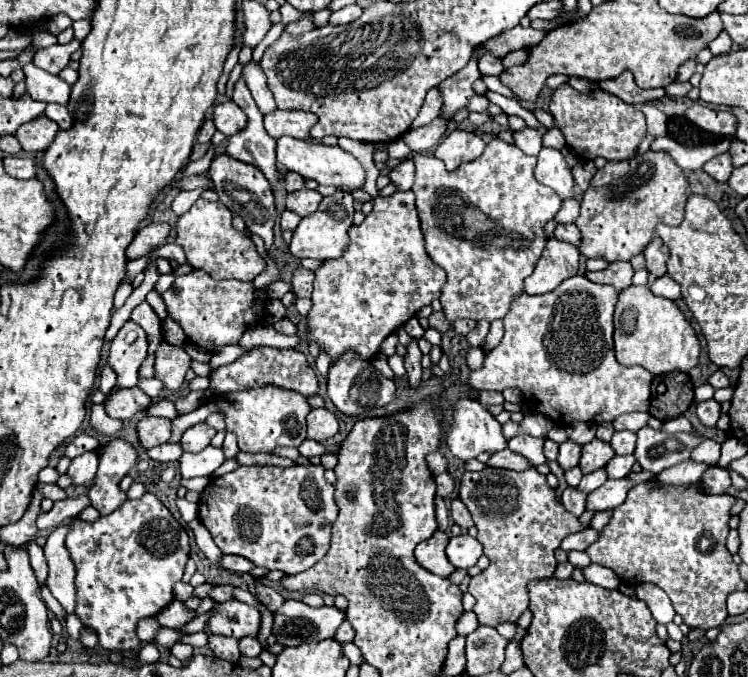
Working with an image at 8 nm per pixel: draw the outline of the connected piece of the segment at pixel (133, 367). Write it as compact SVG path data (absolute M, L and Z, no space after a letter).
M126 321L110 347L108 365L118 375L118 387L134 387L138 383L138 369L148 355L148 339L144 329Z

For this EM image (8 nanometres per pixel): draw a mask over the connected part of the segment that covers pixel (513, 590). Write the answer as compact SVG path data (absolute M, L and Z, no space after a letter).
M484 467L478 473L466 471L460 481L460 499L472 513L474 525L478 529L478 541L484 545L484 555L488 557L490 565L476 577L470 579L468 591L476 599L474 613L480 625L496 627L500 623L514 623L524 609L528 609L528 583L536 579L554 577L556 571L556 557L554 551L560 547L562 539L578 533L590 525L582 525L580 519L564 509L558 501L556 491L548 485L546 475L540 475L536 469L526 471L508 471L508 469L490 469Z

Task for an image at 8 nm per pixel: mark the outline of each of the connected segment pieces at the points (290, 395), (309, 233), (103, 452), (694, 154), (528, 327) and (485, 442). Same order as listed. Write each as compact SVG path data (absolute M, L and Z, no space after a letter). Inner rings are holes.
M260 387L260 389L246 389L246 391L222 395L218 401L212 399L208 403L202 403L192 413L176 417L172 421L170 443L178 443L182 439L182 433L188 427L202 423L216 409L224 415L228 423L228 431L232 431L238 437L240 451L270 453L278 445L298 447L306 439L306 415L310 411L310 405L304 399L304 395L288 391L288 389L280 389L280 387Z
M334 193L330 197L324 197L320 207L304 217L300 221L300 225L296 227L294 231L294 237L290 241L290 253L298 259L304 259L304 257L314 257L314 259L320 259L320 261L326 261L326 259L334 259L334 257L340 257L344 253L344 249L348 247L348 227L352 225L352 215L354 215L354 207L352 207L354 199L350 193Z
M122 439L112 441L108 447L100 449L100 467L96 473L96 483L88 491L92 507L100 515L110 515L126 501L126 493L120 491L120 479L136 465L136 451Z
M658 137L654 143L652 143L652 149L654 151L666 151L678 167L682 169L702 169L702 165L706 161L710 161L712 157L716 155L722 155L730 149L730 143L732 139L722 139L718 143L708 143L708 145L700 145L700 147L688 147L688 145L680 145L678 141L674 141L672 137Z
M582 275L566 279L554 291L544 295L522 293L512 301L512 307L504 317L504 339L486 355L484 365L478 371L472 371L468 385L480 391L504 391L506 387L516 387L522 391L522 401L528 409L542 413L564 427L578 421L600 425L604 421L614 421L622 413L648 411L652 373L638 365L622 367L614 357L612 313L616 299L618 293L614 287L592 283Z
M458 399L454 405L452 427L446 433L448 449L462 461L478 457L484 451L496 453L506 447L500 423L478 401Z

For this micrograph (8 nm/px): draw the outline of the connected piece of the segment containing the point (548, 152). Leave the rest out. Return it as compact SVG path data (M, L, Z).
M542 149L534 169L538 183L556 191L556 195L566 201L574 197L574 177L558 149Z

